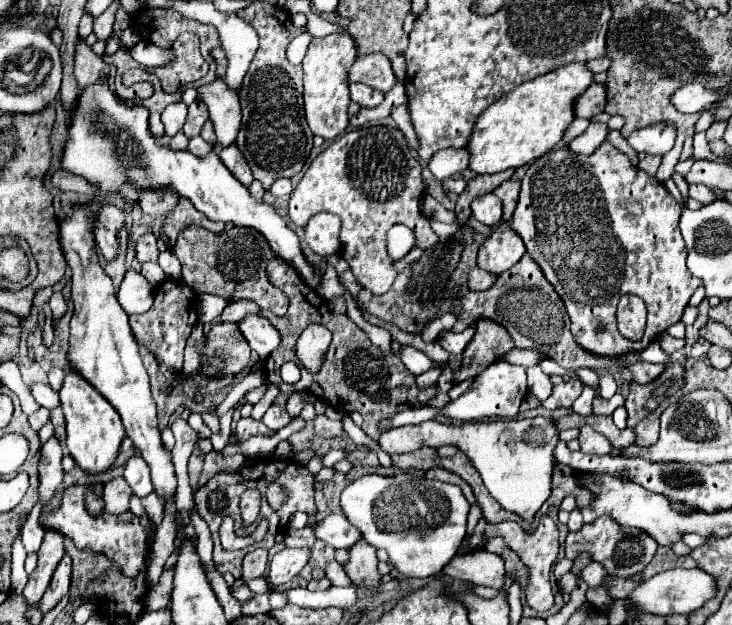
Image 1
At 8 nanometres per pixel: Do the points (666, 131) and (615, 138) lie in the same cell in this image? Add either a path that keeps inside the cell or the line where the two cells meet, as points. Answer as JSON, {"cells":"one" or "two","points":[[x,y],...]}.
{"cells":"two","points":[[625,137],[625,141],[628,141],[628,144],[638,153]]}

